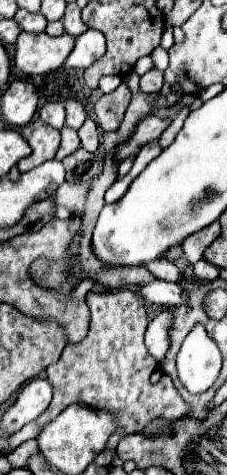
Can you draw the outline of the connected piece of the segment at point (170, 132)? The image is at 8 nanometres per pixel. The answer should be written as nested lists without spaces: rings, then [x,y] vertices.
[[[190,106],[184,107],[180,112],[158,139],[158,143],[162,149],[168,147],[182,129],[184,121],[190,113]]]

